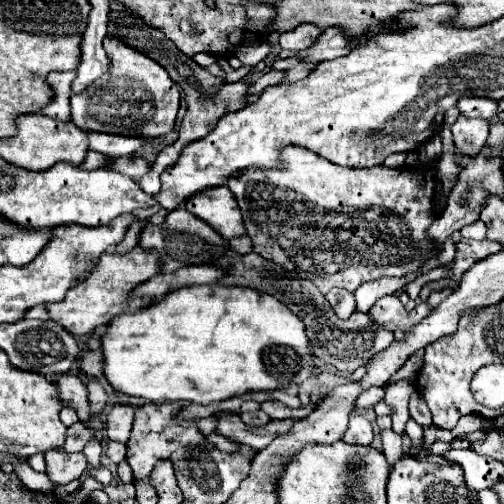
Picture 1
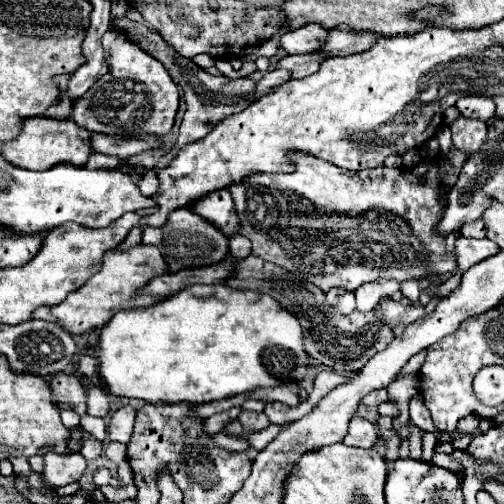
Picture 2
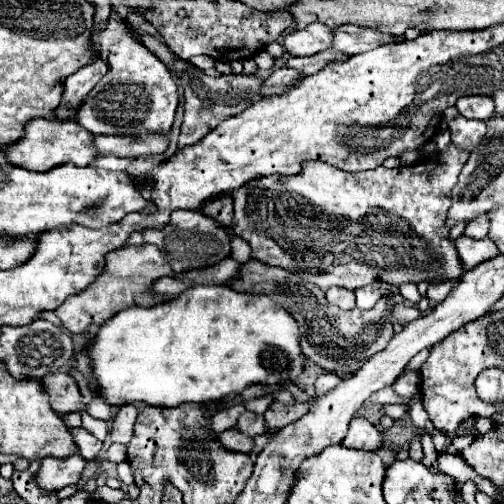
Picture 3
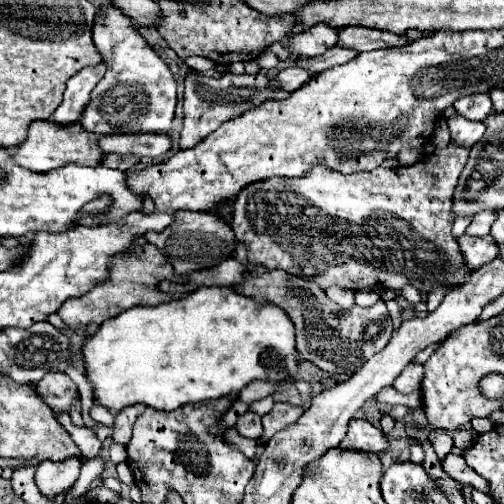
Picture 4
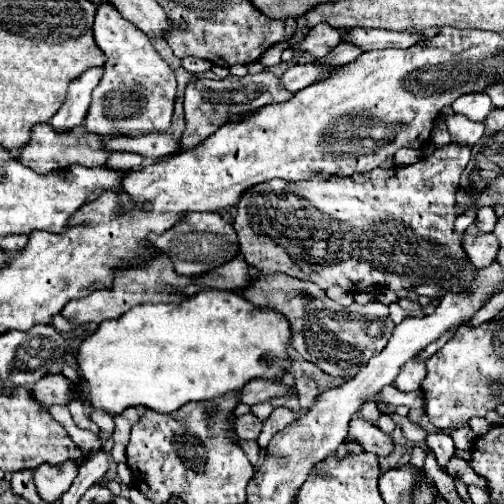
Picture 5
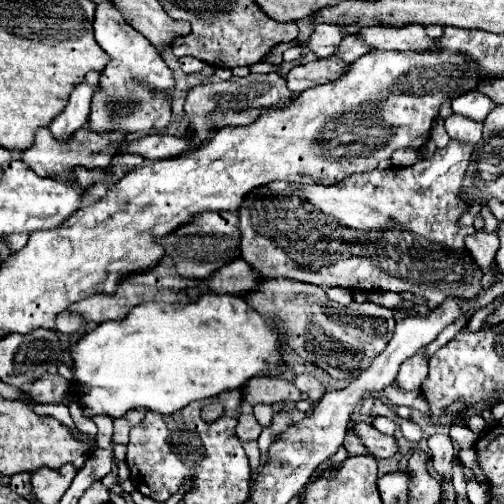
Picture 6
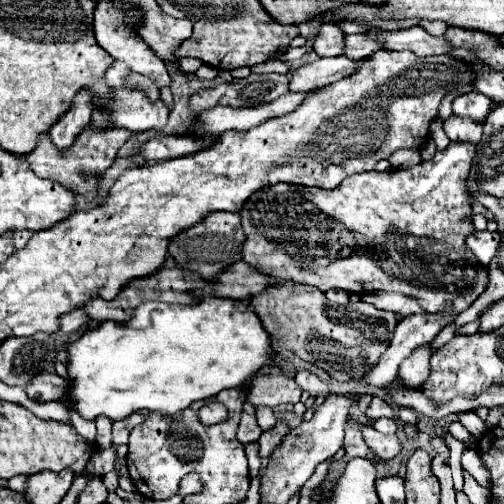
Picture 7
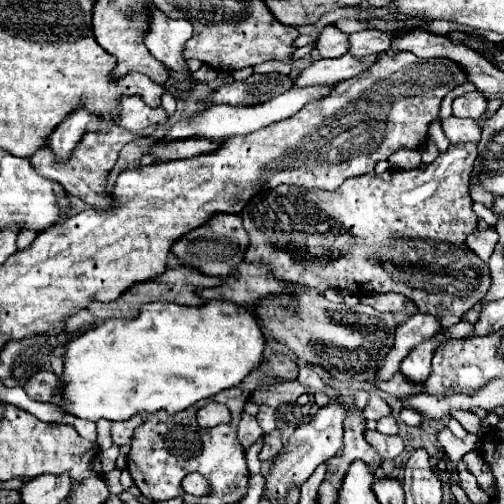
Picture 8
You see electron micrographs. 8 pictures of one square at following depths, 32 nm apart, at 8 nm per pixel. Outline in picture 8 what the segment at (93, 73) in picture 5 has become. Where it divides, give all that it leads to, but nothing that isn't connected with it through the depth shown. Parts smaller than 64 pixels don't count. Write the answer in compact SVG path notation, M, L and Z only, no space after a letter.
M76 108L72 116L66 116L66 120L56 126L56 132L52 132L50 146L56 154L56 158L66 160L74 146L80 142L82 134L88 130L88 124L92 120L92 114L86 108Z

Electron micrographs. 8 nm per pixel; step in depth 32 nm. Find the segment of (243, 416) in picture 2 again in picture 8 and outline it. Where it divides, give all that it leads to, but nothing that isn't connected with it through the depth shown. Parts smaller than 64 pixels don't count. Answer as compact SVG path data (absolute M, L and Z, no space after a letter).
M244 412L244 414L242 414L242 420L240 420L240 424L238 424L238 440L240 440L240 444L242 444L244 448L248 448L248 446L254 444L260 436L262 436L262 430L260 430L256 418Z

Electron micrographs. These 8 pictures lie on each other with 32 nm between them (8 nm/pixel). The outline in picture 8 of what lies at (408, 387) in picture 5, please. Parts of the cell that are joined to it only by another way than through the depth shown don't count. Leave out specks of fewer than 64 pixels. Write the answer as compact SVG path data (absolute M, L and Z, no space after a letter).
M436 334L434 340L426 340L422 342L420 346L416 346L408 356L406 360L402 360L400 364L400 372L404 374L404 378L412 384L422 384L428 374L430 374L430 360L436 352L436 348L440 346L442 342L442 334Z

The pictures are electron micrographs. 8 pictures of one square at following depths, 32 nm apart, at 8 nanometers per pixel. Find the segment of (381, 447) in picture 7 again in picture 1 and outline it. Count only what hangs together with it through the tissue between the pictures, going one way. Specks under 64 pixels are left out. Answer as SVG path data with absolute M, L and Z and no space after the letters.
M352 416L352 420L348 422L348 430L344 432L342 440L348 444L364 444L366 446L372 442L372 436L374 436L372 424L362 416Z

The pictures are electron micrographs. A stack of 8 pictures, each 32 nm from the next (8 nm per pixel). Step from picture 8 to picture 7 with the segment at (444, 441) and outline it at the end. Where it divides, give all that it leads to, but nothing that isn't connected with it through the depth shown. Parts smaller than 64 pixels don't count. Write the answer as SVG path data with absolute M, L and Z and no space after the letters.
M449 432L443 434L443 439L450 449L449 464L452 469L454 488L458 491L463 491L464 480L462 475L463 468L460 462L461 456L466 449L476 448L478 439L472 436L466 443L462 443L453 438Z

